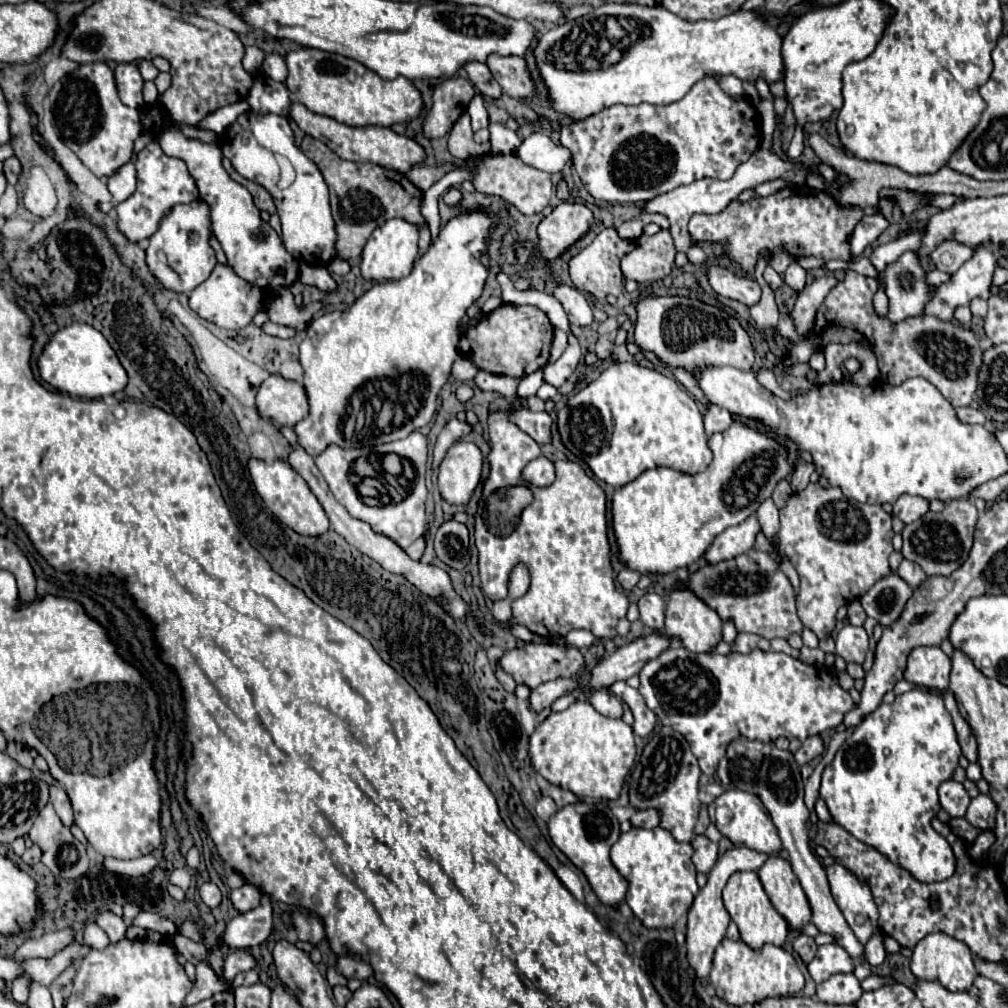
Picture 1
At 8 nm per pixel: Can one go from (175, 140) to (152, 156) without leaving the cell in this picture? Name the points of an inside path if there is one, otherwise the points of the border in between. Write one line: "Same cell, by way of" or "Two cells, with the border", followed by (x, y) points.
Two cells, with the border (157, 140), (161, 149), (167, 155), (178, 157), (185, 161), (189, 173), (196, 181), (200, 198)

